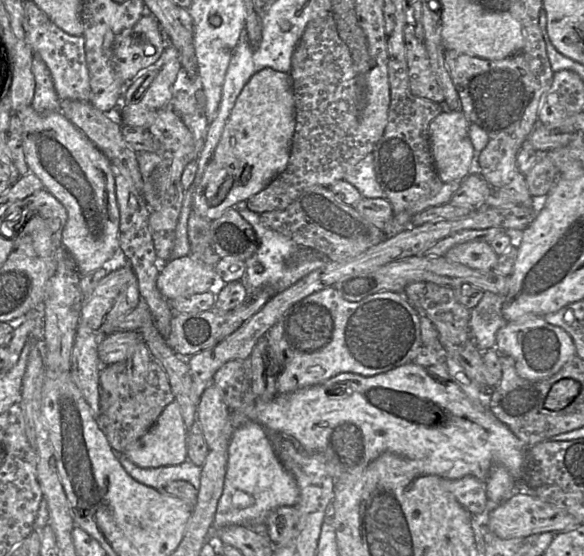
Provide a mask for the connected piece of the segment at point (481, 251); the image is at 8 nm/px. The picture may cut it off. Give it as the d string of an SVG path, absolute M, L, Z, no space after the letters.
M470 241L452 247L445 257L472 269L489 271L494 270L499 255L488 242Z

